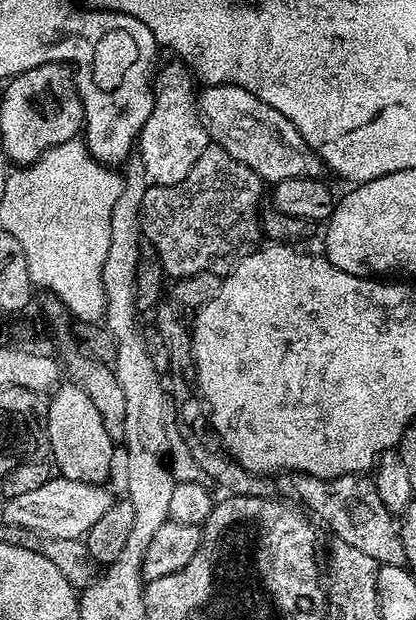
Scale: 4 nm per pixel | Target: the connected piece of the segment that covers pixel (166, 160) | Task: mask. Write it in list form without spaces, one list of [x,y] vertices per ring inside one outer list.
[[[173,65],[159,69],[153,79],[154,107],[136,143],[136,154],[142,159],[147,179],[156,185],[174,185],[184,180],[208,145],[207,126],[194,90],[195,79],[185,65]]]

